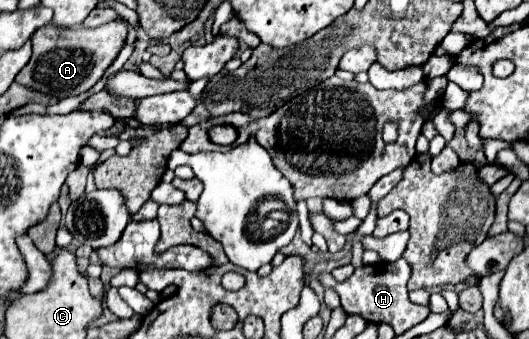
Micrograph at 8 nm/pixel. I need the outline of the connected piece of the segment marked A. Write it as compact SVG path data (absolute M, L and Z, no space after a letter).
M114 20L102 24L98 28L58 28L54 24L46 24L32 34L32 58L16 76L18 84L36 88L44 94L52 94L56 98L68 98L90 90L106 72L106 68L114 62L118 52L126 42L126 22Z

